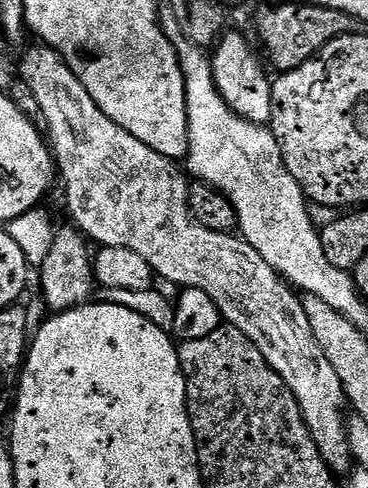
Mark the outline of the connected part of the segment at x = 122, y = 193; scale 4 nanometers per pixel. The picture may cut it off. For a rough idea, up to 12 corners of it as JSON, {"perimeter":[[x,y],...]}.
{"perimeter":[[56,51],[43,109],[76,230],[207,293],[283,377],[330,471],[345,390],[302,296],[208,231],[176,166],[115,125]]}

